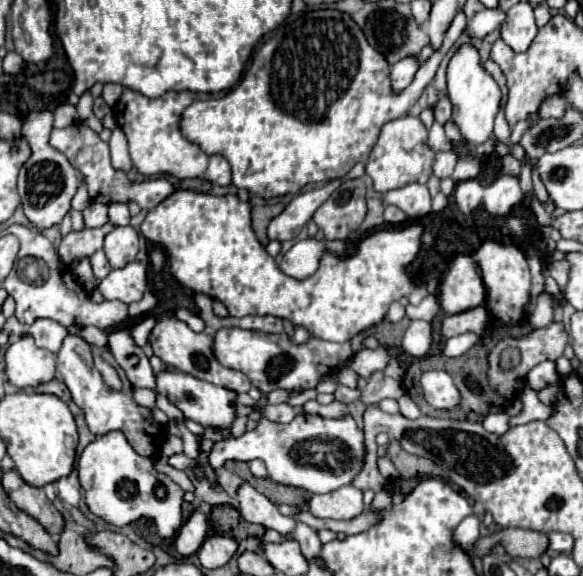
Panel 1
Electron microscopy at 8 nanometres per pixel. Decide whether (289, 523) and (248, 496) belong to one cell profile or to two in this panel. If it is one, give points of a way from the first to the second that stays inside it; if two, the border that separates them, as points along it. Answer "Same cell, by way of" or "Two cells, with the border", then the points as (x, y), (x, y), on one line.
Same cell, by way of (285, 523), (256, 496)

